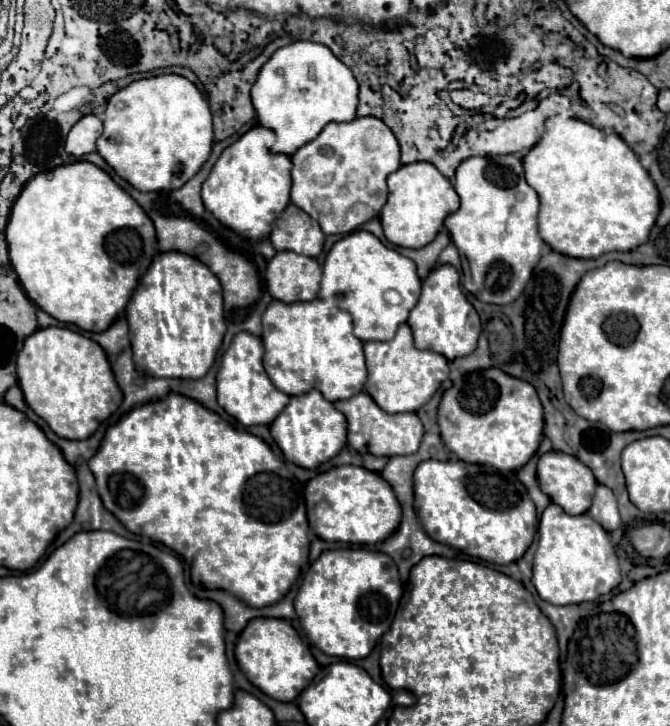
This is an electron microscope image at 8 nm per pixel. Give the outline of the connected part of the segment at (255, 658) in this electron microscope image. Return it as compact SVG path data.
M259 617L249 621L249 625L241 631L235 657L245 673L245 677L261 689L265 695L277 699L277 701L295 701L299 691L307 687L307 683L313 681L313 677L319 671L317 661L313 659L309 647L301 641L299 633L293 629L293 625L285 619L269 619Z

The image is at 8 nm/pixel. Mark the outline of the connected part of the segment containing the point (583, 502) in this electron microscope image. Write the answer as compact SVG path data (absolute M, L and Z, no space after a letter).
M549 451L549 453L541 455L541 459L537 463L537 481L539 481L541 491L547 493L551 497L551 501L557 503L559 507L563 507L563 511L567 511L569 515L587 513L591 507L595 487L597 487L597 479L593 477L593 473L587 465L583 465L573 455L565 455L565 453L557 453L557 451Z

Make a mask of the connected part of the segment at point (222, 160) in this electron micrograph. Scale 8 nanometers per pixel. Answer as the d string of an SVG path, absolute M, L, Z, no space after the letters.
M249 129L221 153L203 183L203 205L207 207L207 211L213 213L231 231L255 241L269 237L271 223L289 205L293 165L287 155L275 155L269 151L273 143L275 133L271 129Z

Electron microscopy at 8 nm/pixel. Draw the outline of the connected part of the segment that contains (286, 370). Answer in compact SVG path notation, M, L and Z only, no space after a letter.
M313 299L291 305L273 301L263 313L263 345L265 345L265 357L263 357L265 371L273 381L273 385L287 395L303 395L303 391L311 391L311 387L315 387L317 391L323 393L327 401L335 403L361 393L367 381L363 341L359 341L353 335L351 317L339 307L335 307L331 301Z

